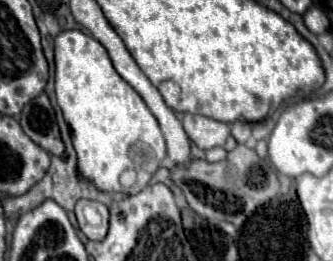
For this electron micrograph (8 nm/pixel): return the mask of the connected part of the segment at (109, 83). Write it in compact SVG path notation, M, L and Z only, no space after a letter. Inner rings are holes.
M77 29L63 31L54 39L55 93L57 103L63 111L63 117L71 129L73 147L77 151L77 171L81 177L91 181L99 191L121 191L127 195L139 193L149 185L149 179L153 173L163 165L163 159L167 155L163 133L157 125L157 119L153 113L149 113L149 107L145 101L141 101L141 95L125 83L119 73L115 71L105 47L91 35L85 35ZM125 171L135 173L135 181L129 187L123 187L121 175Z

